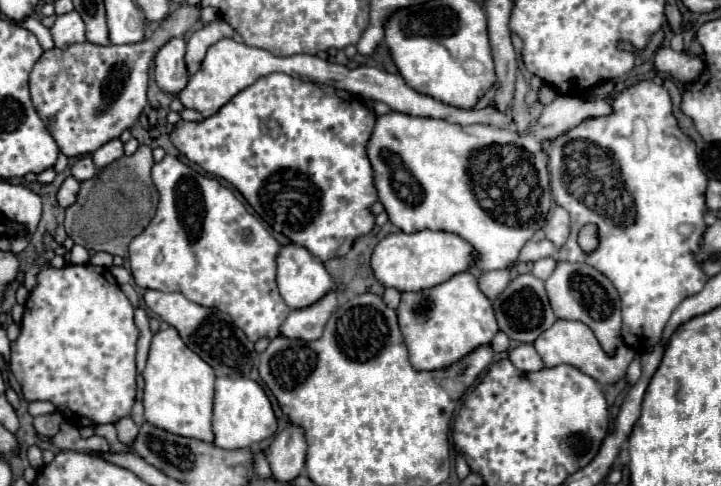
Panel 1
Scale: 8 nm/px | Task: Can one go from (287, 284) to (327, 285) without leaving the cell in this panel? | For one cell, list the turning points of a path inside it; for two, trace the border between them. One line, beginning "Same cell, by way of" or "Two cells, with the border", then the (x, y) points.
Same cell, by way of (308, 286)

